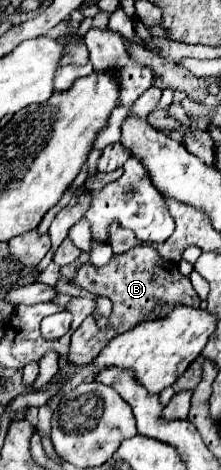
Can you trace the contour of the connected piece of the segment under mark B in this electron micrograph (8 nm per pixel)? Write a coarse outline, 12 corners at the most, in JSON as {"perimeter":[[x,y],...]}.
{"perimeter":[[151,245],[83,265],[73,283],[105,295],[101,330],[90,315],[73,333],[69,359],[91,363],[115,335],[199,307],[189,277]]}

